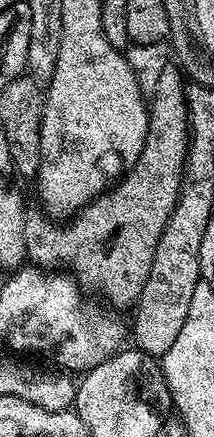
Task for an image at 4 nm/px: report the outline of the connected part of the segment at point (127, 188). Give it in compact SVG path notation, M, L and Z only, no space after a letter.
M169 62L154 82L148 104L148 133L142 154L131 161L124 175L103 196L97 196L86 207L59 228L57 221L43 211L25 211L22 234L26 234L28 260L37 268L67 270L85 289L93 288L109 300L111 307L131 309L150 278L150 266L154 266L154 250L158 250L158 238L174 214L178 202L178 190L182 186L182 174L188 154L188 107L186 106L186 76L175 63Z

